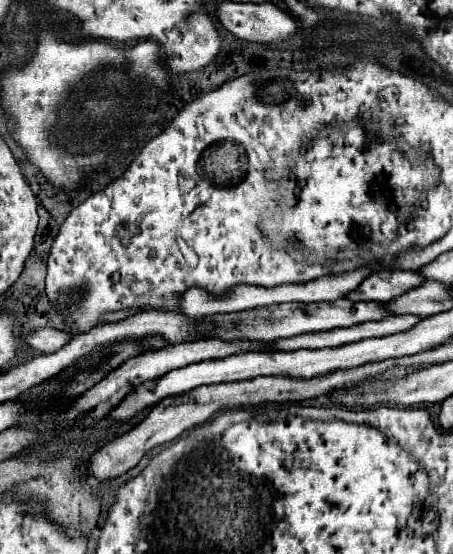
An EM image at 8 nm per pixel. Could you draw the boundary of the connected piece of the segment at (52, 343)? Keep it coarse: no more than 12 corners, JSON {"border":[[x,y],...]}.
{"border":[[51,327],[21,333],[39,353],[53,353],[71,341],[71,333]]}

